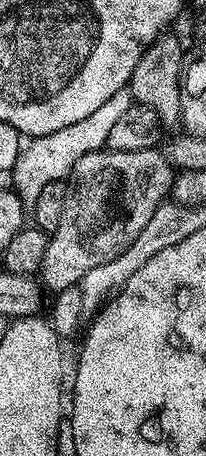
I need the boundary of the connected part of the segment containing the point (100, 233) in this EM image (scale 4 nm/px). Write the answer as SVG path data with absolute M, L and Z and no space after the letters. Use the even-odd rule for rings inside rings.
M150 148L141 151L94 152L83 156L73 171L67 175L67 196L63 217L59 219L59 228L51 231L51 237L45 244L45 255L39 276L46 287L53 286L54 291L77 286L81 278L91 268L115 260L123 248L131 248L131 240L143 232L147 220L170 197L175 179L175 166L168 157L160 154L160 149Z

